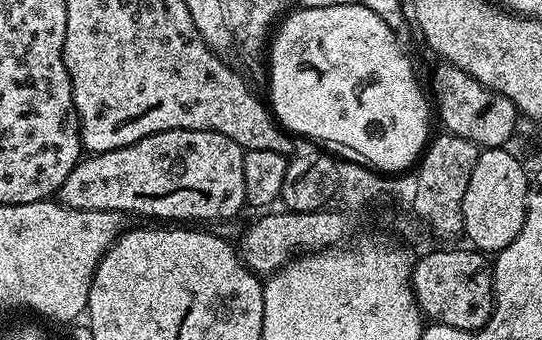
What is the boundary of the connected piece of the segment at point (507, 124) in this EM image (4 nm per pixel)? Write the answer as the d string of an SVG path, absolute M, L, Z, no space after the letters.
M443 62L437 63L437 65L437 68L432 72L432 92L430 88L430 96L434 101L435 115L437 112L440 115L441 122L444 123L443 131L472 140L481 149L505 147L509 143L507 140L517 135L516 122L518 113L514 102L510 102L510 98L506 98L502 94L482 86L473 76L466 74L466 70L458 70L458 66Z

